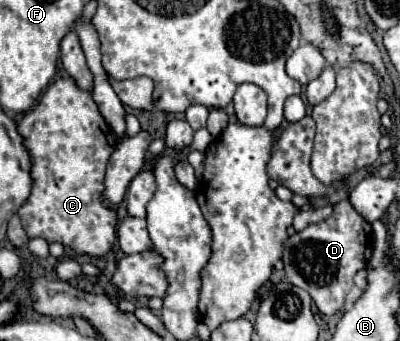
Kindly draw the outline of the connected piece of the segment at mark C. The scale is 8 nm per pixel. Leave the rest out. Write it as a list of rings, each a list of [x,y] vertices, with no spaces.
[[[71,77],[55,79],[43,93],[43,97],[37,101],[37,105],[27,111],[25,117],[19,121],[19,133],[23,135],[25,147],[29,149],[33,159],[33,189],[25,205],[17,211],[23,229],[27,231],[27,237],[43,237],[47,243],[59,241],[71,247],[75,253],[103,257],[113,247],[117,225],[117,213],[103,203],[105,167],[109,155],[113,153],[115,135],[101,117],[91,93],[77,89]]]

